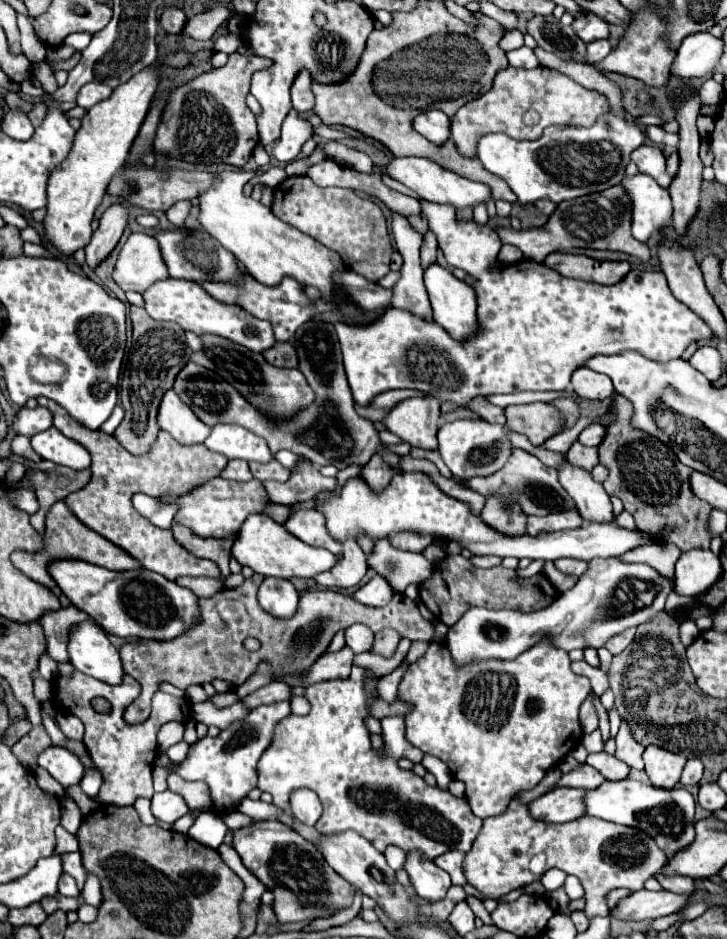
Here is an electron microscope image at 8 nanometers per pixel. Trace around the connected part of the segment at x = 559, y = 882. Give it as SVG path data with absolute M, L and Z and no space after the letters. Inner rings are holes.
M548 869L548 871L542 875L540 883L544 885L546 891L554 891L554 889L558 889L558 887L564 885L564 879L566 879L566 873L564 873L564 871L560 871L560 869Z

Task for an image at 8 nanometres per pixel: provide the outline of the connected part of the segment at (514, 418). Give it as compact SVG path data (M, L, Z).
M548 403L508 405L504 415L508 429L526 435L534 445L542 445L562 427L562 413L558 413Z

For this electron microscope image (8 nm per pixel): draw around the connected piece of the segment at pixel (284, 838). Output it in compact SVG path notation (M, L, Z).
M254 821L246 829L234 831L234 849L238 851L244 867L258 877L274 895L272 909L278 923L298 923L320 917L332 917L336 911L350 907L354 889L344 881L328 863L314 843L306 841L300 833L280 821Z

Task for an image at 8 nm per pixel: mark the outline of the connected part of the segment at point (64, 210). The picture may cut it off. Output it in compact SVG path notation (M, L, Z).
M148 65L130 81L118 85L106 101L86 111L68 157L48 179L48 215L44 219L44 229L60 253L72 255L76 249L88 245L92 237L90 223L94 219L94 211L102 203L112 177L120 171L130 153L132 141L150 109L158 81L158 67Z

